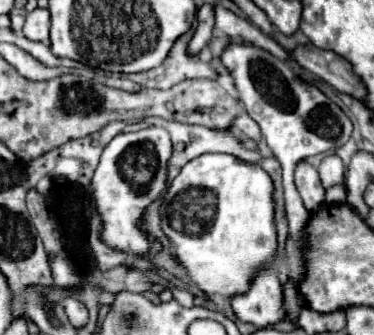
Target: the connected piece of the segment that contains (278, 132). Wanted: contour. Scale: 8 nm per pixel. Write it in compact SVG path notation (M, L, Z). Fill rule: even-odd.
M230 44L222 54L222 64L232 74L238 98L248 112L248 116L258 122L260 132L274 152L274 156L282 164L284 172L284 198L286 198L286 212L290 222L290 232L294 236L294 242L298 248L304 246L304 230L310 214L305 209L302 199L296 190L294 183L294 168L300 160L328 152L328 148L340 148L348 142L352 134L352 122L348 116L332 102L328 100L314 84L302 82L290 66L268 54L266 50L258 46L248 44ZM318 144L318 146L314 146Z

